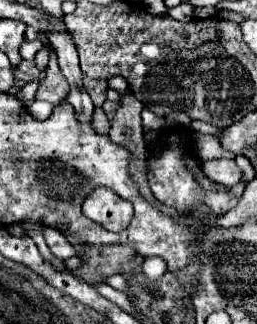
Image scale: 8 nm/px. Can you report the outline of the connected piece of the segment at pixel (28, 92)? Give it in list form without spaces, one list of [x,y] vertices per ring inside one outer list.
[[[34,80],[34,82],[28,82],[20,92],[18,92],[18,98],[24,98],[24,102],[26,102],[26,106],[34,100],[34,96],[36,96],[36,90],[38,90],[38,86],[40,86],[40,82],[38,80]]]

